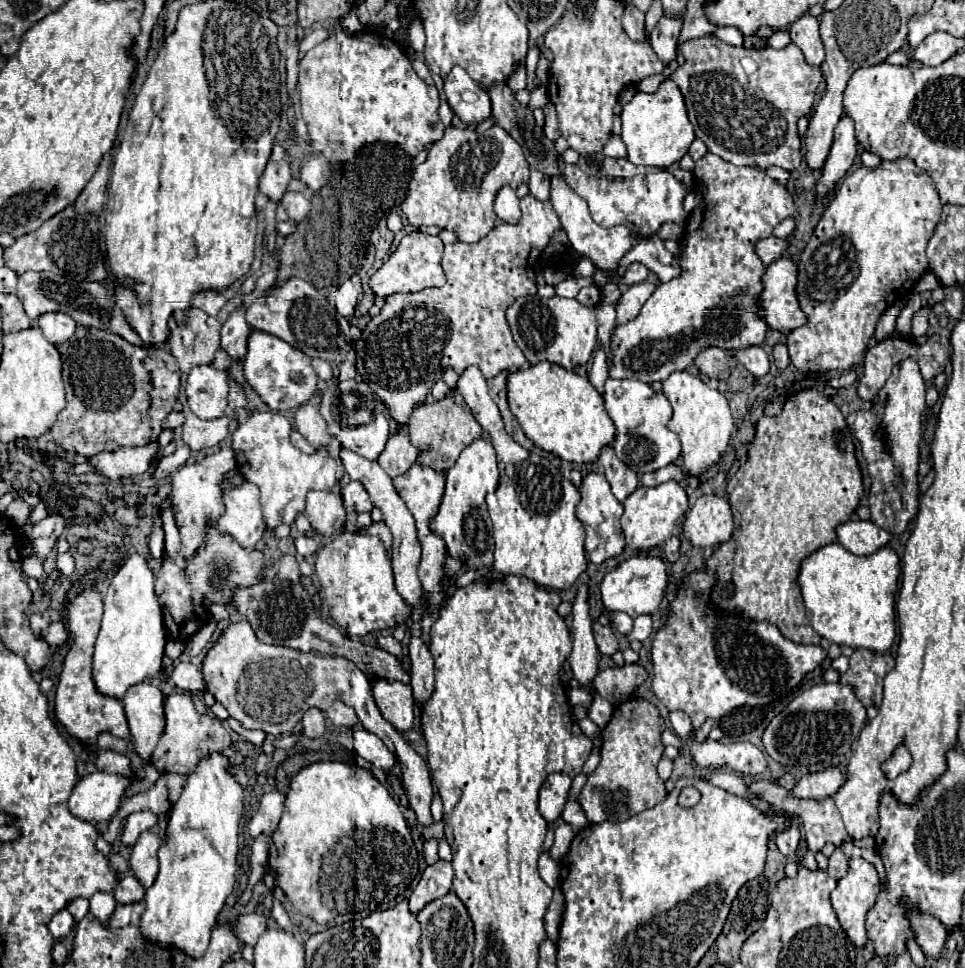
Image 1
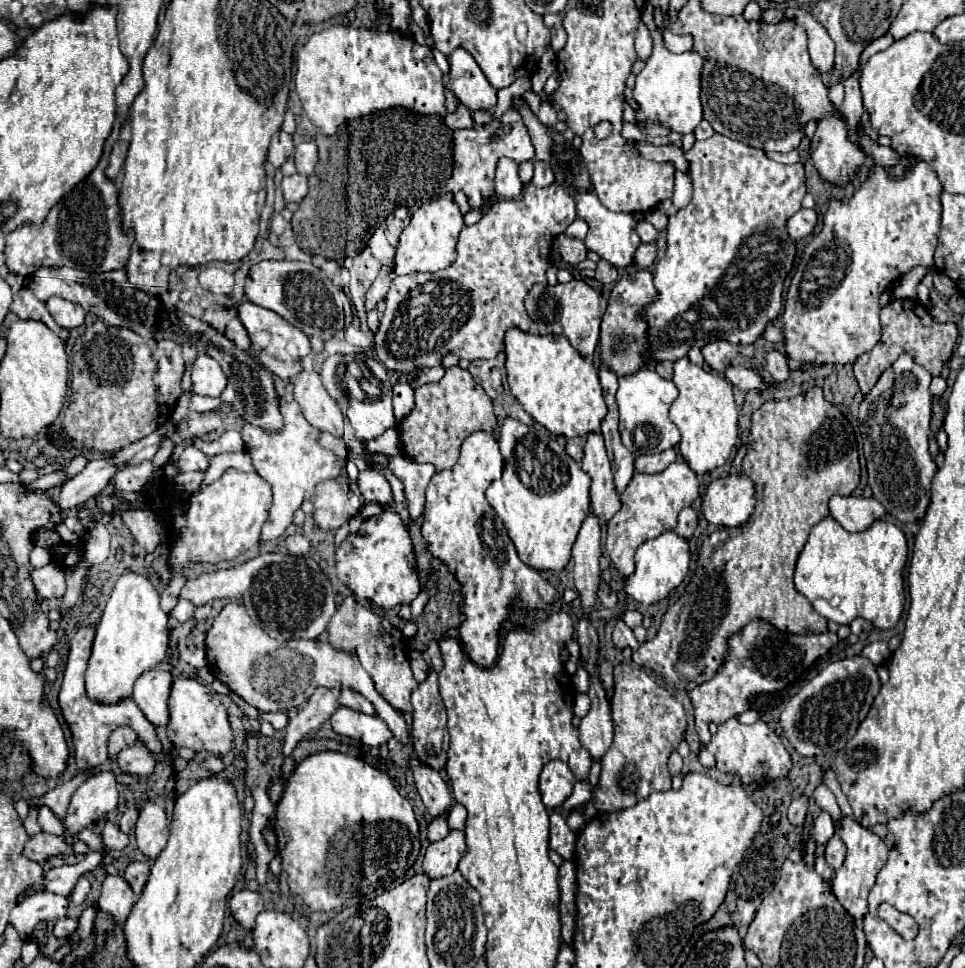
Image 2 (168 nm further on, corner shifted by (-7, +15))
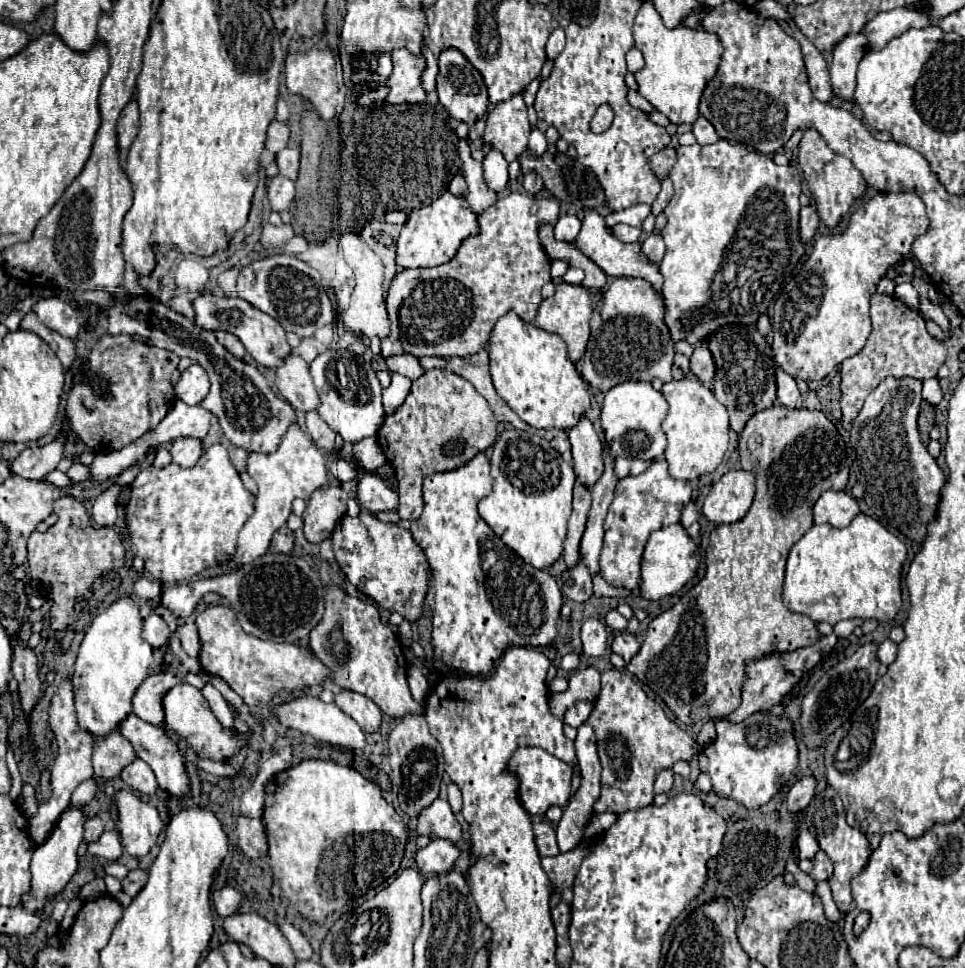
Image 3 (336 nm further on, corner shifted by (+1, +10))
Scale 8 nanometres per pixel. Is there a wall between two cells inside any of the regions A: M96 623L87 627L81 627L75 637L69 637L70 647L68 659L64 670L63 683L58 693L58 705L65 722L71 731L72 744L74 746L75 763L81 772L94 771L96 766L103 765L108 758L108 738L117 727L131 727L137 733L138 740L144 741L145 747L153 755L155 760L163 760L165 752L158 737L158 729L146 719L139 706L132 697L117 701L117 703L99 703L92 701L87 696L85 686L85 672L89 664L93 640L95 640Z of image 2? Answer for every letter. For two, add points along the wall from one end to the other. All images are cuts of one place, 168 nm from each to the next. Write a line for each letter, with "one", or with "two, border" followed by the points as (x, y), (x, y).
A: one

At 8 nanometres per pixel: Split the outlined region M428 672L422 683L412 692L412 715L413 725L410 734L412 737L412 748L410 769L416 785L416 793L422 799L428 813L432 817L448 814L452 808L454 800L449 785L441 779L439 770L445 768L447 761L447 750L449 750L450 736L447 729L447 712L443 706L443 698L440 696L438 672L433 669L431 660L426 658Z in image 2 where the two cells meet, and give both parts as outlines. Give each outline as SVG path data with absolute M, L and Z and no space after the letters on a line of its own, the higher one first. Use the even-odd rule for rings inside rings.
M426 658L428 672L422 683L412 692L412 715L413 725L410 734L412 737L413 755L424 764L429 765L437 771L445 768L447 761L447 750L449 750L450 736L447 729L447 712L443 706L443 698L440 696L438 672L433 669L431 660Z
M414 755L411 756L410 769L413 771L416 793L422 799L428 813L434 818L447 815L454 800L449 785L441 779L440 772L424 764Z

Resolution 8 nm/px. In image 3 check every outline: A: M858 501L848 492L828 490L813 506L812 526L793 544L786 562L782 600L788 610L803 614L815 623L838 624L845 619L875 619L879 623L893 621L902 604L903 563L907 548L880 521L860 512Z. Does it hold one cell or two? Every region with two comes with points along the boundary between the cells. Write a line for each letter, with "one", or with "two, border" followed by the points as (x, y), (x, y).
A: two, border (859, 511), (845, 527), (834, 527), (827, 522), (812, 523)

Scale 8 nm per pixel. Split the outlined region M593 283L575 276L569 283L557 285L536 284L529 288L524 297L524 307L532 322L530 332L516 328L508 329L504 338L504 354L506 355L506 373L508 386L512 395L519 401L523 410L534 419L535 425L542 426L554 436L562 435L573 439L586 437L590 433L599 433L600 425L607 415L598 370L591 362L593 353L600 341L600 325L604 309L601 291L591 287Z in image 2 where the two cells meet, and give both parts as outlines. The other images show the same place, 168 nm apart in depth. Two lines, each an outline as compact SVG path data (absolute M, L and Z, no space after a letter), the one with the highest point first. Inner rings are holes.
M575 276L569 283L557 285L536 284L529 288L527 296L524 297L524 307L532 322L531 332L541 336L561 335L571 342L571 346L577 352L591 359L598 348L600 341L600 325L604 309L601 291L591 287L593 283Z
M516 328L508 329L504 338L504 354L506 355L506 373L508 386L512 395L519 401L519 404L523 407L523 410L528 413L534 419L535 425L542 426L554 436L562 435L565 438L573 439L578 437L586 437L590 433L599 433L600 425L603 422L604 417L607 415L608 406L605 402L601 383L598 377L598 370L595 369L595 365L591 362L591 359L582 357L575 348L571 346L571 342L561 335L546 335L541 336L536 333L520 331Z

